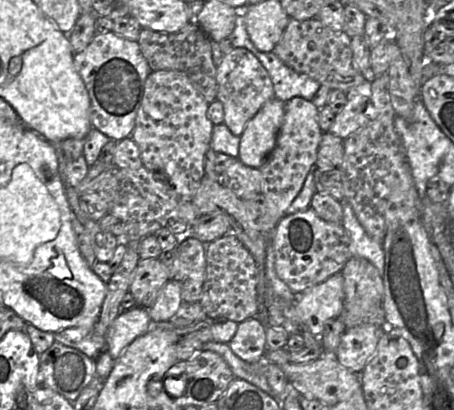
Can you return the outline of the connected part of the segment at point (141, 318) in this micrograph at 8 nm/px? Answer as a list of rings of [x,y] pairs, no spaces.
[[[134,306],[120,313],[113,321],[106,336],[106,350],[115,361],[139,336],[152,327],[148,308]]]

